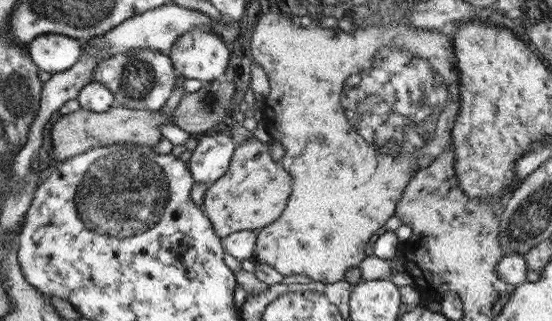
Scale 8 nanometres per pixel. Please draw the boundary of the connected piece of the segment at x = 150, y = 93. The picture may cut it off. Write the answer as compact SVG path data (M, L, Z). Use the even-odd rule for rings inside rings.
M128 49L98 62L92 72L92 82L102 84L112 93L116 105L132 110L155 111L162 107L175 87L175 75L167 54L152 49Z

